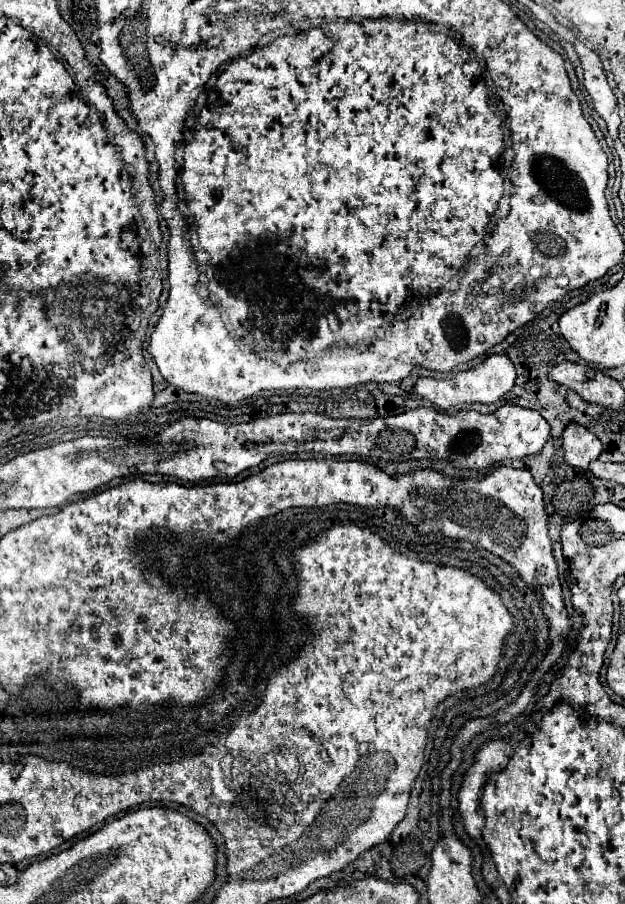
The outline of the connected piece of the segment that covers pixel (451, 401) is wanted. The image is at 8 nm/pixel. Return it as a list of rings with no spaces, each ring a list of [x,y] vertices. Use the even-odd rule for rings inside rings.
[[[490,355],[476,369],[460,371],[456,377],[450,379],[418,379],[416,391],[420,397],[432,401],[436,407],[452,409],[460,403],[496,403],[514,387],[514,381],[516,381],[514,363],[506,355]]]

